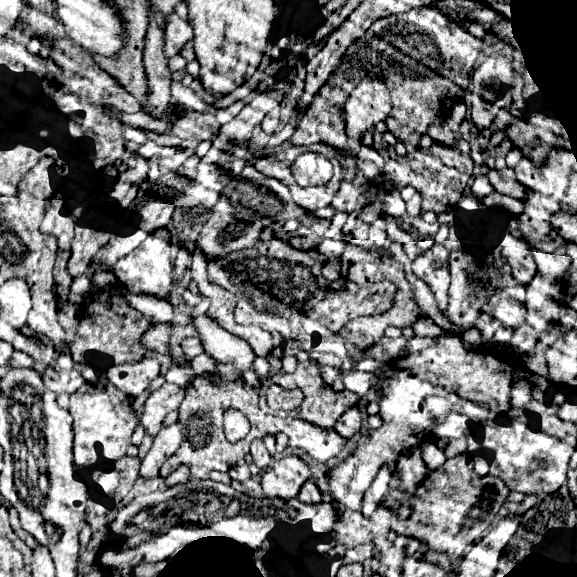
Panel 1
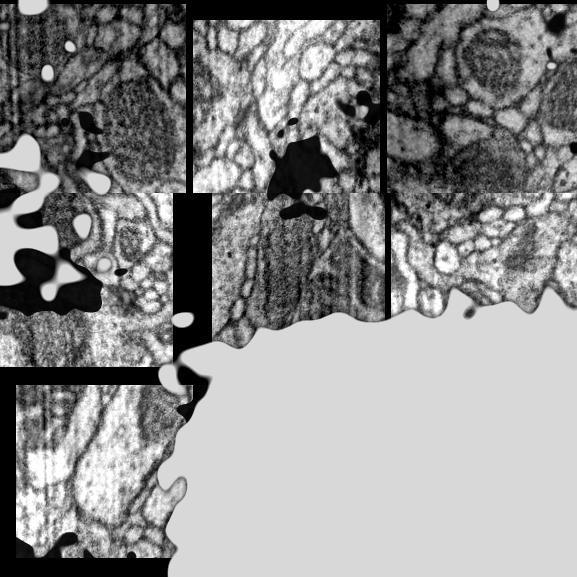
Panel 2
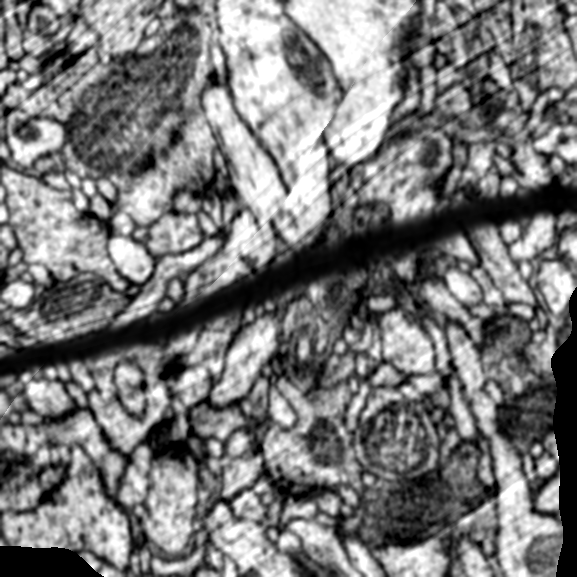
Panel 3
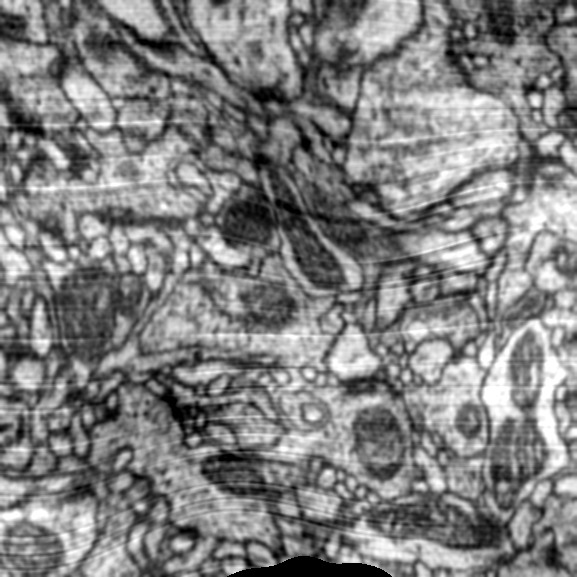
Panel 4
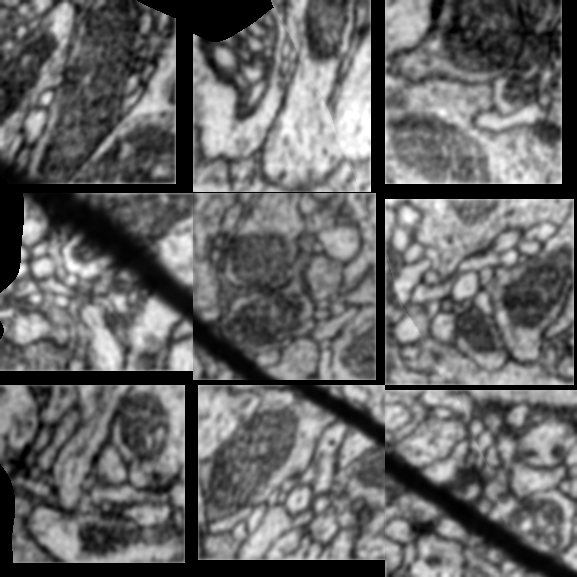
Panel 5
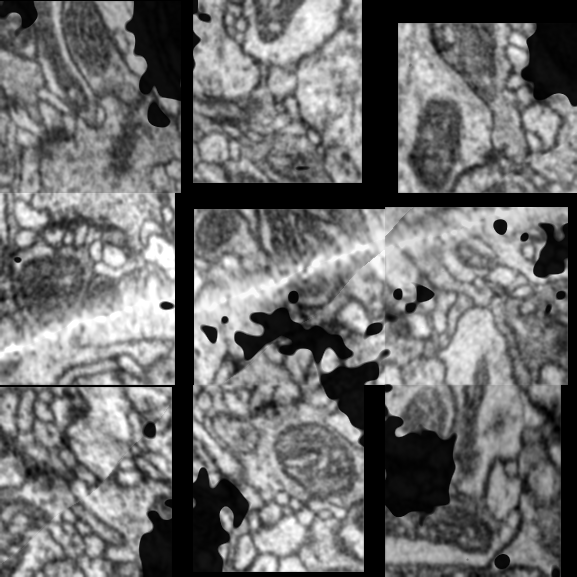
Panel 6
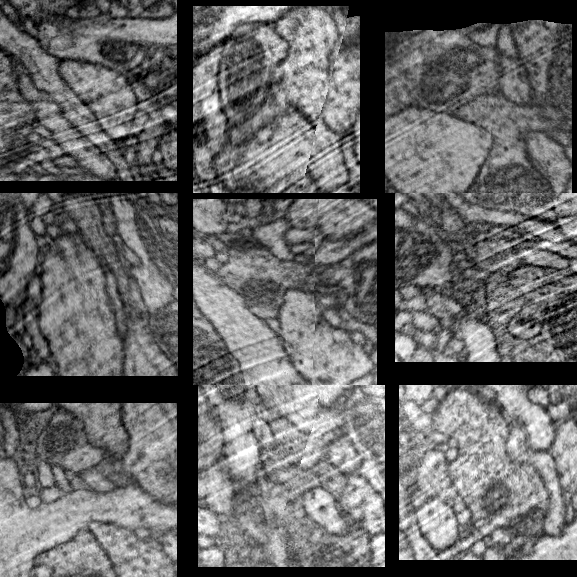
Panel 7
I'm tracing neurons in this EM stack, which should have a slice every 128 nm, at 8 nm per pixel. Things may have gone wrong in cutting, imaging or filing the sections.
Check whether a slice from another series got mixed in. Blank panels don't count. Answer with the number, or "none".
7

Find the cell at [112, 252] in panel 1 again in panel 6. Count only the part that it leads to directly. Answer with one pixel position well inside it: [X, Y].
[404, 278]

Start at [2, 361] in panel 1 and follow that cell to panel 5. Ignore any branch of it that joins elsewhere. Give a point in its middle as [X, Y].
[42, 268]

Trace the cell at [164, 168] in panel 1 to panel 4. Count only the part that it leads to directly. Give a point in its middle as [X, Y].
[302, 162]

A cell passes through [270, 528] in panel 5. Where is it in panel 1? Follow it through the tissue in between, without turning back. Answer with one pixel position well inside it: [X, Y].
[291, 473]

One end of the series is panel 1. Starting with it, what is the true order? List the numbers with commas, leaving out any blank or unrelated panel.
1, 4, 6, 5, 2, 3

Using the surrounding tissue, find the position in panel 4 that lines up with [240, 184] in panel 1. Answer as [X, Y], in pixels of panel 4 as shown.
[262, 195]

